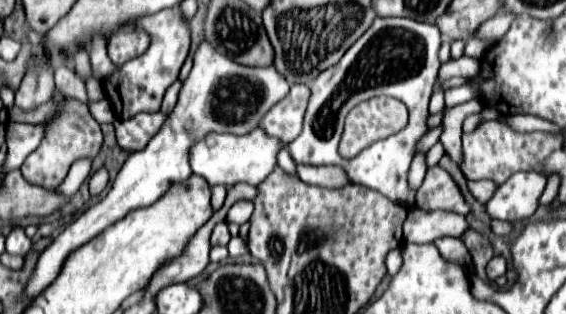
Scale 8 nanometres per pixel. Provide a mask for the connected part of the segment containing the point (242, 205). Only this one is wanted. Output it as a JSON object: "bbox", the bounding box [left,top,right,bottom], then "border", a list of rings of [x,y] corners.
{"bbox":[229,201,254,226],"border":[[[237,201],[229,209],[229,223],[237,223],[239,226],[247,223],[251,217],[252,208],[254,209],[254,205],[250,201]]]}

